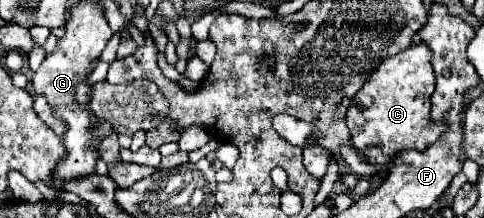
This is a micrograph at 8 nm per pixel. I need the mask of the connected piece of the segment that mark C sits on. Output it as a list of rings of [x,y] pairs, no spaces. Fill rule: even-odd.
[[[412,44],[404,52],[384,58],[348,106],[346,124],[352,134],[352,146],[360,150],[366,162],[378,172],[382,172],[400,150],[426,150],[426,146],[446,130],[444,122],[430,120],[430,96],[434,92],[431,58],[432,51],[426,44]]]

